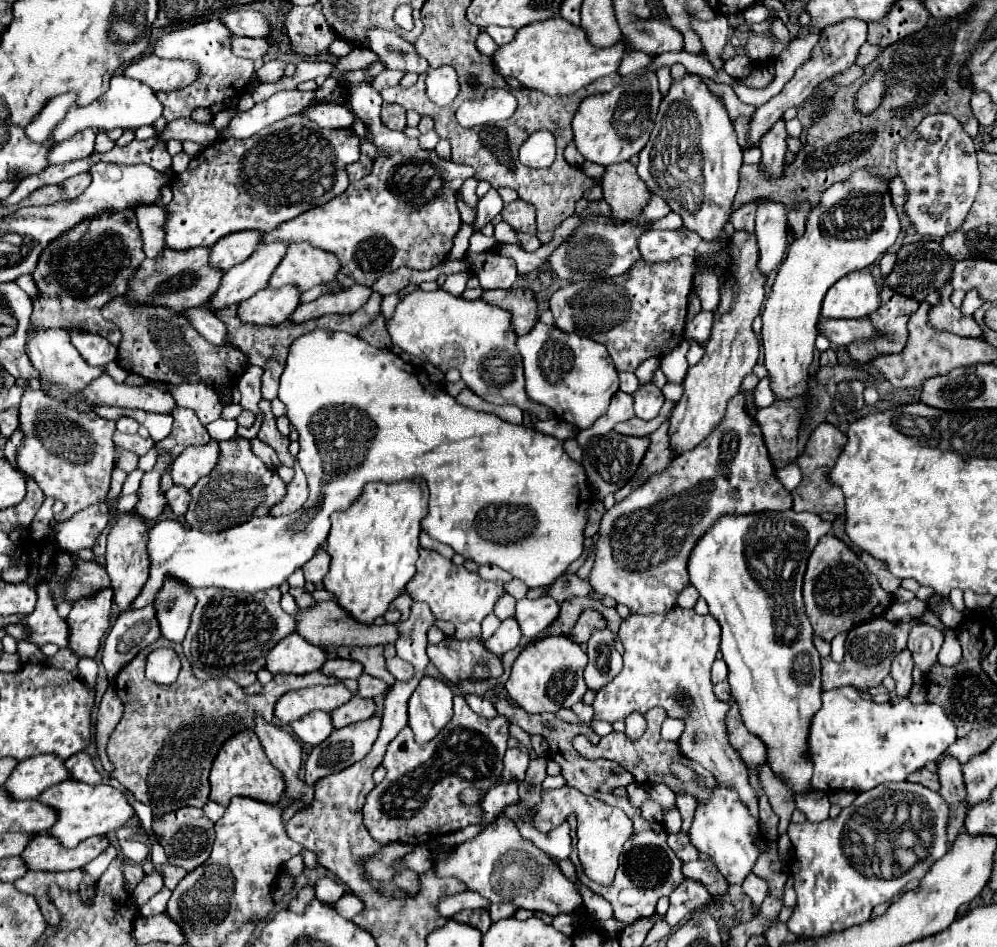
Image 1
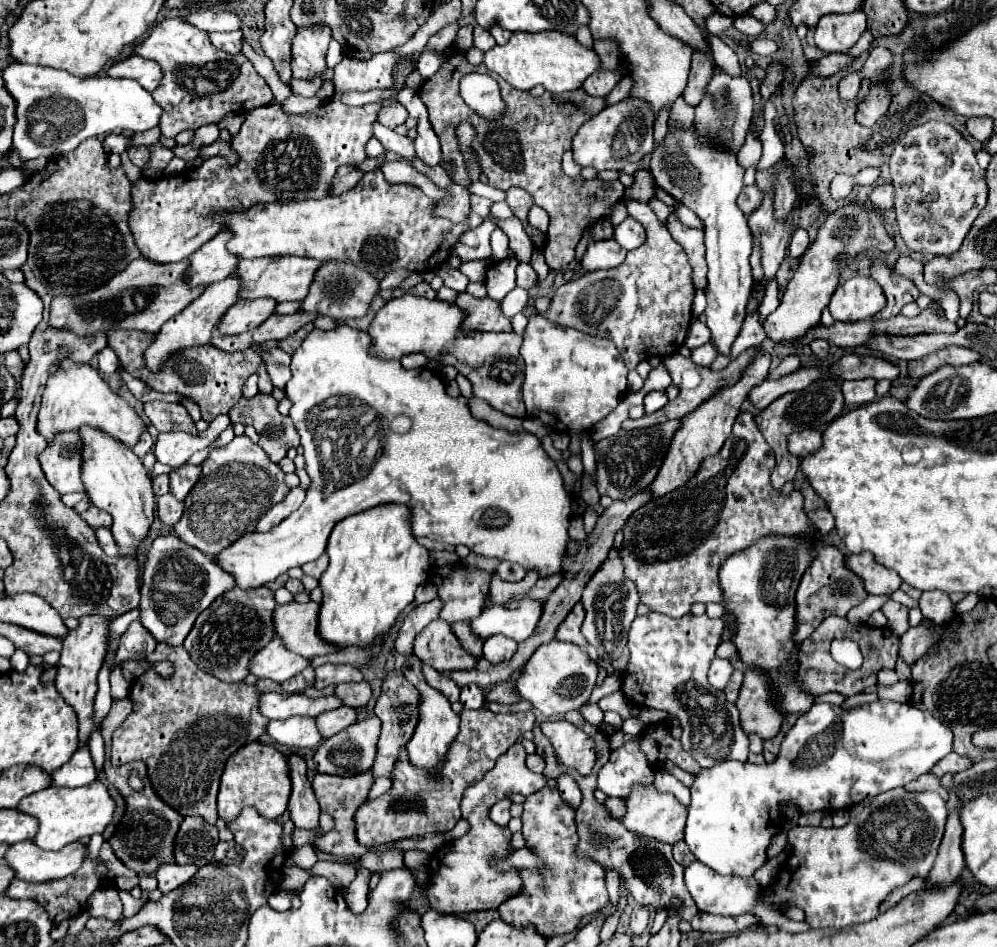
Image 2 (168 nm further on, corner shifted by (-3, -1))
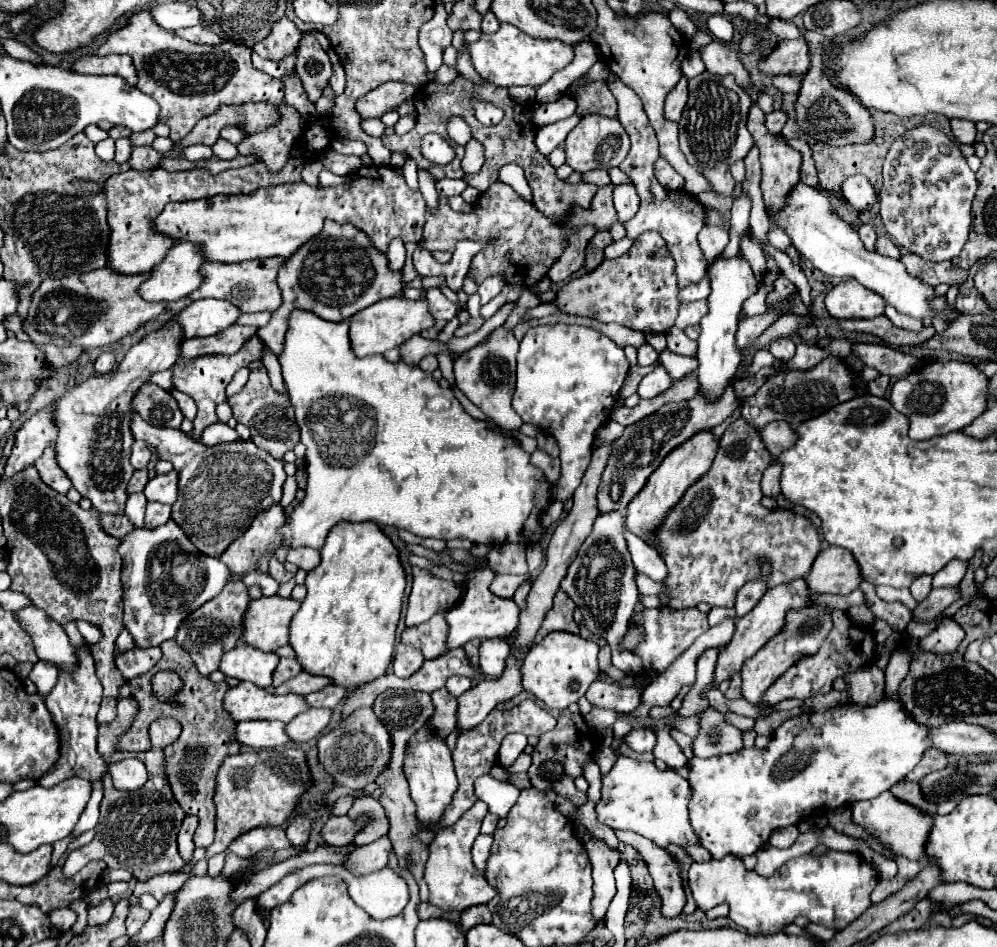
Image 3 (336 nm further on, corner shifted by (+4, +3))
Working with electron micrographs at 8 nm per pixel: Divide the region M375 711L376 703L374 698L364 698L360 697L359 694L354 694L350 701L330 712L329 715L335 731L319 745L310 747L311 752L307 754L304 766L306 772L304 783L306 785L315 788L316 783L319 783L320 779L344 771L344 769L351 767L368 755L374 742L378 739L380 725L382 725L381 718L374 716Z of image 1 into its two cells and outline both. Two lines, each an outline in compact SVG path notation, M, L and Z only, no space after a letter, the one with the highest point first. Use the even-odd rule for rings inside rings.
M354 694L352 699L338 709L330 712L332 723L335 729L341 729L357 723L357 721L364 721L369 717L375 715L376 703L374 698L360 697L359 694Z
M372 716L364 721L351 723L347 727L335 729L322 743L310 747L311 752L307 754L307 758L305 759L304 770L306 776L304 777L304 783L315 788L316 783L319 783L320 779L344 771L347 767L351 767L354 763L364 759L368 755L368 752L372 750L376 739L378 739L380 725L382 725L381 718Z

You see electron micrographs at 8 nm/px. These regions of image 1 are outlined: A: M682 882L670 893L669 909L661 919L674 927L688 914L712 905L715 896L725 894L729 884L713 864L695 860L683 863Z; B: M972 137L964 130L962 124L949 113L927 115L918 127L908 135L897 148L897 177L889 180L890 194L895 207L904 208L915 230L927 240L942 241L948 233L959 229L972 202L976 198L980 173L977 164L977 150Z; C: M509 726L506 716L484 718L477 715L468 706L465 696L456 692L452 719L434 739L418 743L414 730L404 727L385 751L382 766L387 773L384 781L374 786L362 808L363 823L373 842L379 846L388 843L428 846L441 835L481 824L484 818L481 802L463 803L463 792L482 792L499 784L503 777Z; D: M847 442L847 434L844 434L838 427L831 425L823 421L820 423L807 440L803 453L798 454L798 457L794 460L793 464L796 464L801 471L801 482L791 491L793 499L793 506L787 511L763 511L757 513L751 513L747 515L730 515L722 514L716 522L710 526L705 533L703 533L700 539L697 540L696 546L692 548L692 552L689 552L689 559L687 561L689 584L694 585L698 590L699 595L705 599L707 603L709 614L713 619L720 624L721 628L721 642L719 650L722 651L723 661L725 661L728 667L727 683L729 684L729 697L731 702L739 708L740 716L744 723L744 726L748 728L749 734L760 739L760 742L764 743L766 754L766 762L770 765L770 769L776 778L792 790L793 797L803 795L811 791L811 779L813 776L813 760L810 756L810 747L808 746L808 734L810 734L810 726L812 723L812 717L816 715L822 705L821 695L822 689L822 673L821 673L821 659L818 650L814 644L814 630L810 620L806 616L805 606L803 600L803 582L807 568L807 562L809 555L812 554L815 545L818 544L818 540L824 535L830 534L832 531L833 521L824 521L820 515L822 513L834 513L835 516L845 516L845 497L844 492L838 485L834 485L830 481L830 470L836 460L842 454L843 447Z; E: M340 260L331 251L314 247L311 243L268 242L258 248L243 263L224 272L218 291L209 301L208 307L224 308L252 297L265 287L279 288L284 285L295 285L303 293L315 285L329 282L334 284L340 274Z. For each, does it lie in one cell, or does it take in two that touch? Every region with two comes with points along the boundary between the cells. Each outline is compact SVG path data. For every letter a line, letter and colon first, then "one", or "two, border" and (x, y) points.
A: two, border (685, 876), (699, 880), (713, 897)
B: two, border (897, 176), (900, 177), (907, 190), (904, 208)
C: one
D: two, border (791, 509), (797, 512), (815, 512), (819, 515)
E: two, border (290, 244), (269, 277), (267, 282), (269, 286)

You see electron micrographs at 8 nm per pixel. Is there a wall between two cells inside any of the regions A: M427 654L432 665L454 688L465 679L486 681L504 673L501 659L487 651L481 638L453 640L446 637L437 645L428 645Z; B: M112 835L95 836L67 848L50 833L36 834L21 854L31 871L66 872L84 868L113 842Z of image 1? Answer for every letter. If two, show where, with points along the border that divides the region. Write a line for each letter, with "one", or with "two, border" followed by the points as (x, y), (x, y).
A: one
B: one

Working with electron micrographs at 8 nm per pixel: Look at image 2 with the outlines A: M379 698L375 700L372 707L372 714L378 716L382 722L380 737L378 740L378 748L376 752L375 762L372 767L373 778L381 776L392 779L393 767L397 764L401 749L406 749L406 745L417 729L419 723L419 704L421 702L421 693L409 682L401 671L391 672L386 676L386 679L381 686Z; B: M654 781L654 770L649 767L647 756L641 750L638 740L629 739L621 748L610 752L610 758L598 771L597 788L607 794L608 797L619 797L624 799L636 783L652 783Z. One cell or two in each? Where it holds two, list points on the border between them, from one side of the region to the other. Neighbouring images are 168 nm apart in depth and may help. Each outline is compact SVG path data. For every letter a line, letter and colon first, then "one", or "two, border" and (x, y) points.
A: one
B: one

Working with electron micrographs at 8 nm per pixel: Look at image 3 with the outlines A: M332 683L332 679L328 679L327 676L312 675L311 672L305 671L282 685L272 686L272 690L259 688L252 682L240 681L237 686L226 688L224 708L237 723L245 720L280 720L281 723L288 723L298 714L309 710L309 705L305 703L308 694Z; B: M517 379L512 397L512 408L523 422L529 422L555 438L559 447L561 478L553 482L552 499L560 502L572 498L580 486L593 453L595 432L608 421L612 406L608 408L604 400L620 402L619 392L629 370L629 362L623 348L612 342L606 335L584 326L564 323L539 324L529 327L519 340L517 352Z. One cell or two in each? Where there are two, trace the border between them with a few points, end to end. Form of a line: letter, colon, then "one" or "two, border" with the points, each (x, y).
A: two, border (271, 690), (279, 694), (291, 692), (304, 697)
B: one

